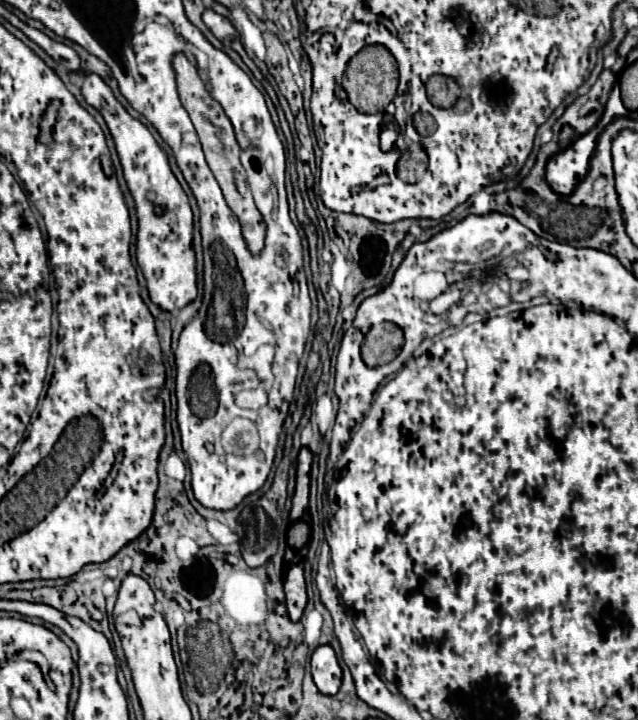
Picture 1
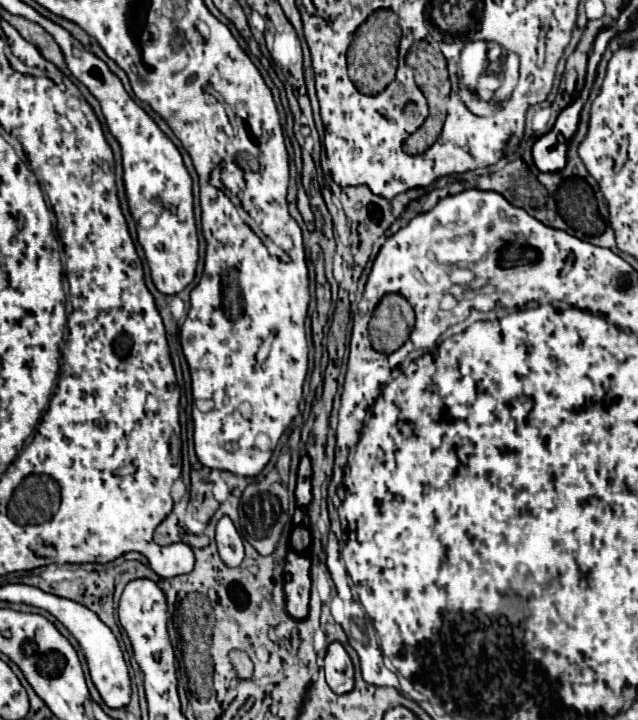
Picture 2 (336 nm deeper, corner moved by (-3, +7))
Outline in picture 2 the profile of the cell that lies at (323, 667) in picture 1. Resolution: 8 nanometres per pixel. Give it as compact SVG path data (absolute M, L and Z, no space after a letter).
M330 643L324 657L326 683L338 695L352 691L354 687L354 665L340 643Z

